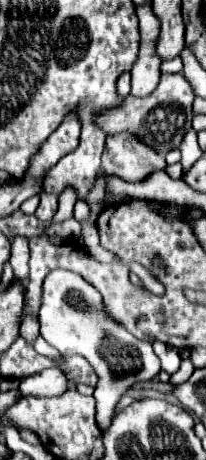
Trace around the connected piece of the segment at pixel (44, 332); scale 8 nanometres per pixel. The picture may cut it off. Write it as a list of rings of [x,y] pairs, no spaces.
[[[54,269],[48,273],[42,285],[38,315],[40,335],[48,345],[56,347],[62,355],[72,353],[84,357],[96,371],[98,385],[94,389],[94,399],[100,431],[106,431],[110,427],[116,405],[136,383],[154,381],[160,373],[160,359],[156,357],[152,345],[132,337],[132,333],[122,323],[114,321],[102,303],[102,295],[78,273],[64,269]]]

